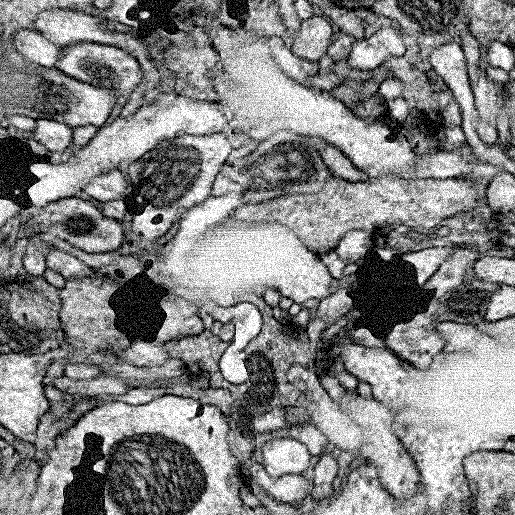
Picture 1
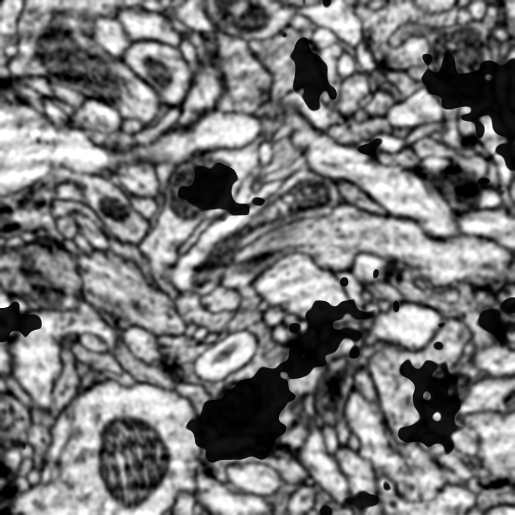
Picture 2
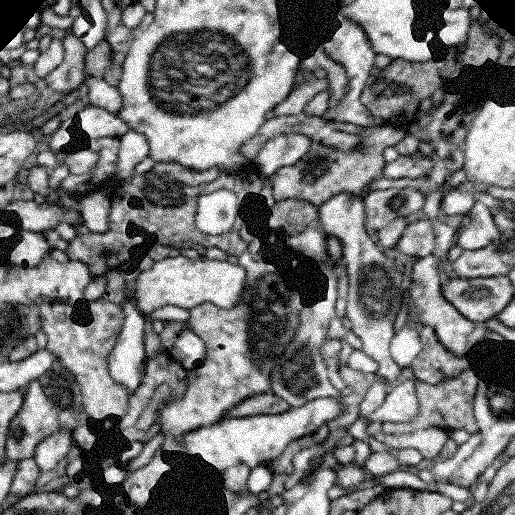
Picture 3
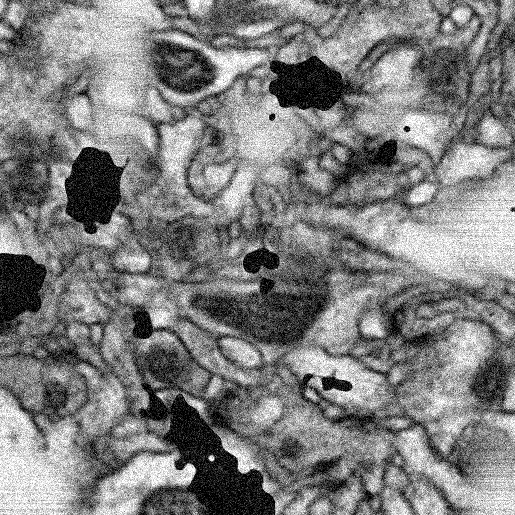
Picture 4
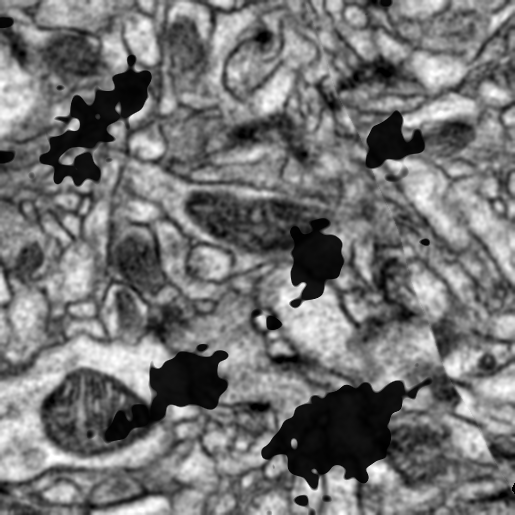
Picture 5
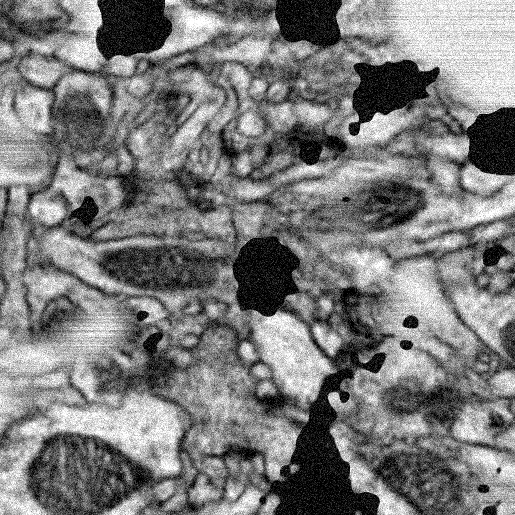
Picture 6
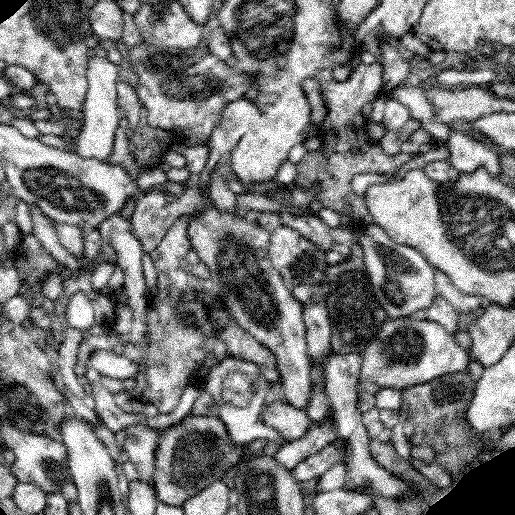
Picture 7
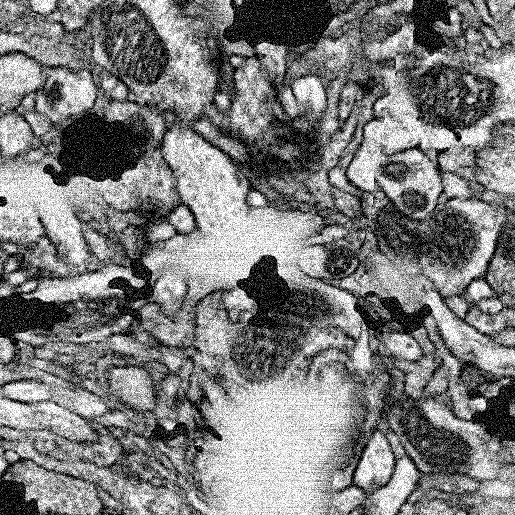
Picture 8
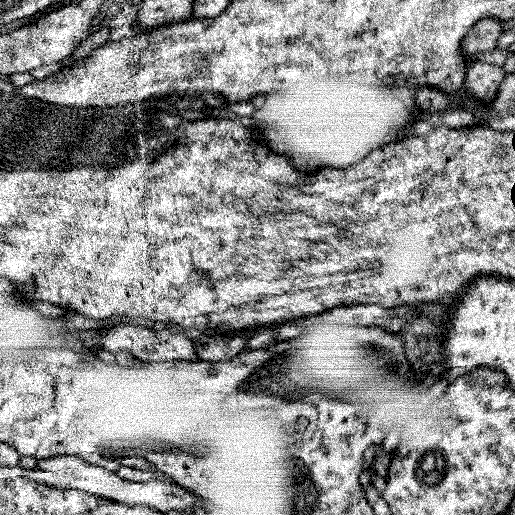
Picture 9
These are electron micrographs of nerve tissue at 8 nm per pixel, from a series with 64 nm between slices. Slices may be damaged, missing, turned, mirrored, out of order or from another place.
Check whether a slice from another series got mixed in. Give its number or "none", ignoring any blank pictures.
9

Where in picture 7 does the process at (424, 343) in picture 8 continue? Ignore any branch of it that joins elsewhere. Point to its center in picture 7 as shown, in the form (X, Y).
(317, 408)

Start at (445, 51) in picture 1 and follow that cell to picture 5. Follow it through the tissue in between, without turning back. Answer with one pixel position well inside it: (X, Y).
(493, 94)

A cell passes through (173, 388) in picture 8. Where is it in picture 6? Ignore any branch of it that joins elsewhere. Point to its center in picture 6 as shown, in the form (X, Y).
(260, 153)

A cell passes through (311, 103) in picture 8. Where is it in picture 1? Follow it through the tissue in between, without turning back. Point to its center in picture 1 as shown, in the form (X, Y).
(278, 457)

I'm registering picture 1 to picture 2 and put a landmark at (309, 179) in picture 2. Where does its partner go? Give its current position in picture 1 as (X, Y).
(291, 140)

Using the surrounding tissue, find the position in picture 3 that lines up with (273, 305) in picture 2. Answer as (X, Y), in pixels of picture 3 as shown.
(218, 258)

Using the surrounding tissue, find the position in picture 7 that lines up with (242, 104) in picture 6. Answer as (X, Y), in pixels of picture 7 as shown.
(78, 339)

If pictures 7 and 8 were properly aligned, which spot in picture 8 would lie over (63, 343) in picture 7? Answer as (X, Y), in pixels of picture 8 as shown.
(177, 471)

